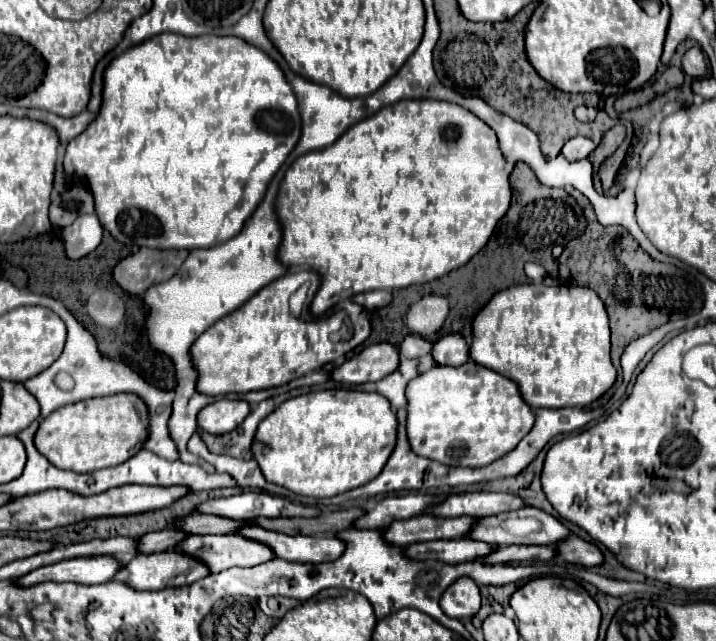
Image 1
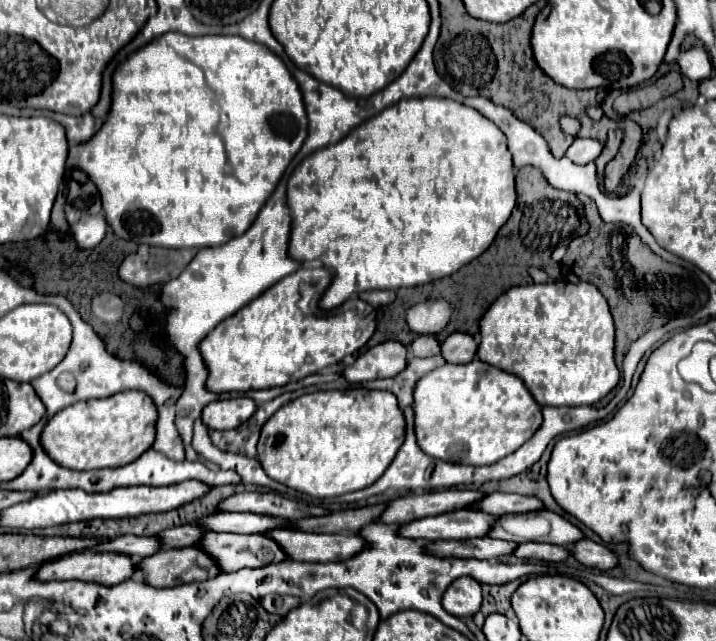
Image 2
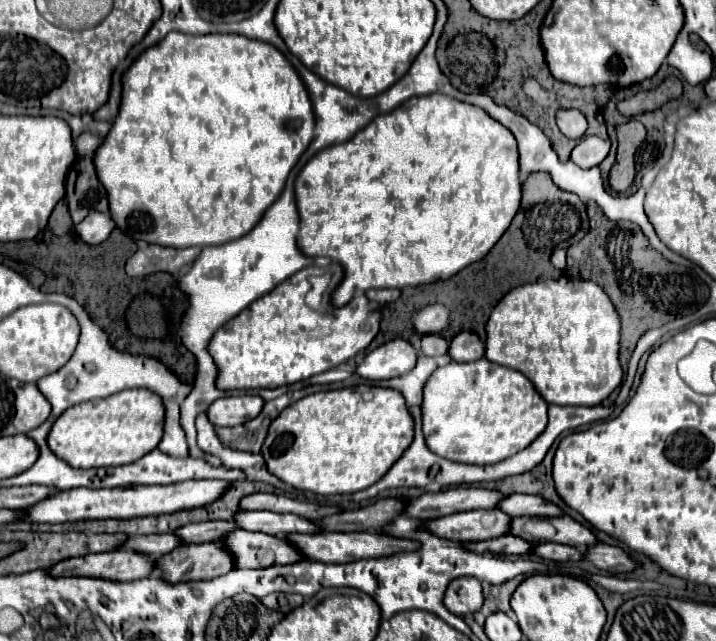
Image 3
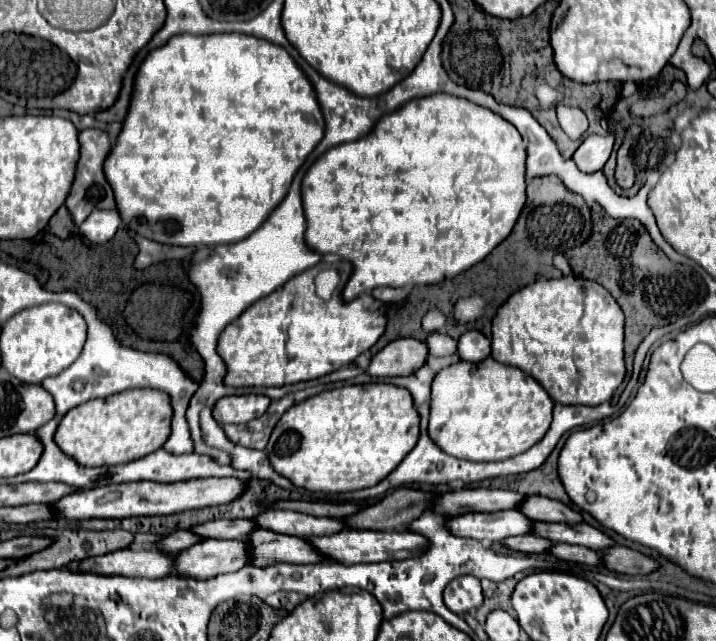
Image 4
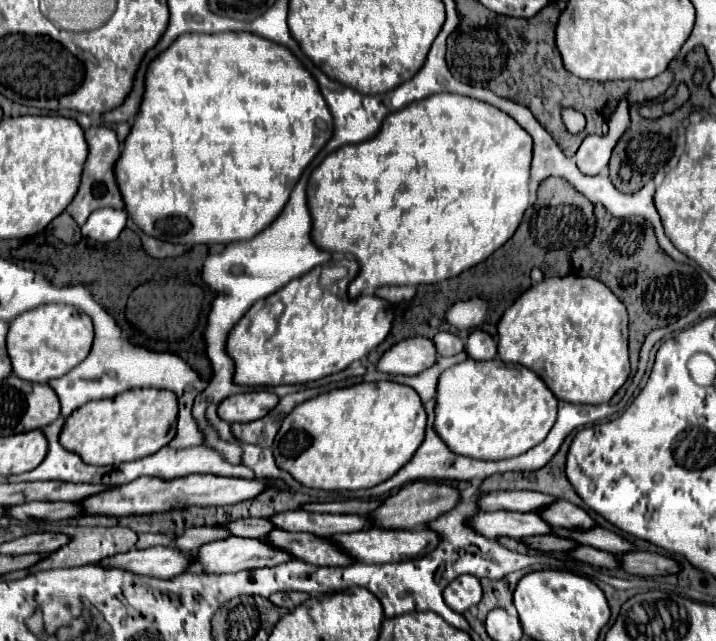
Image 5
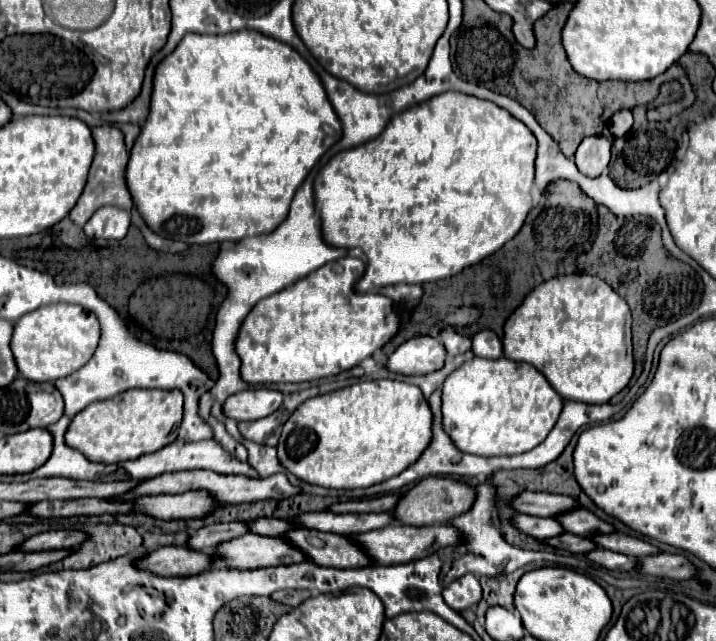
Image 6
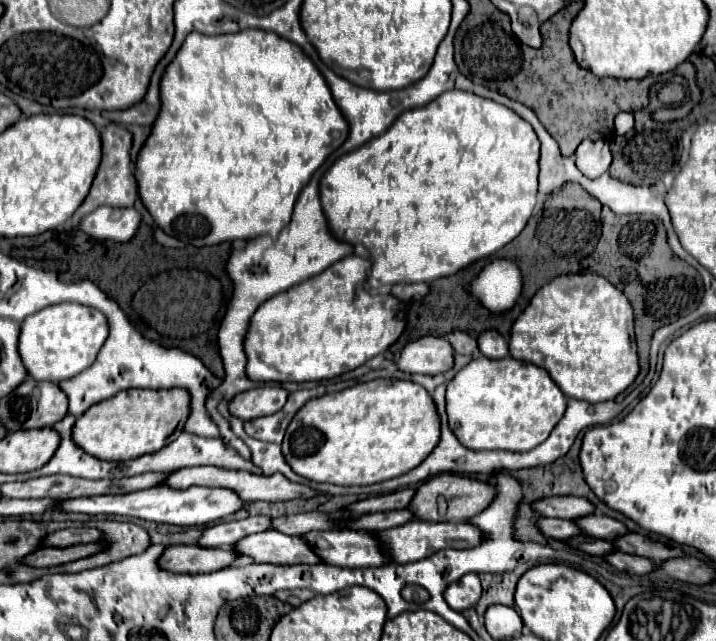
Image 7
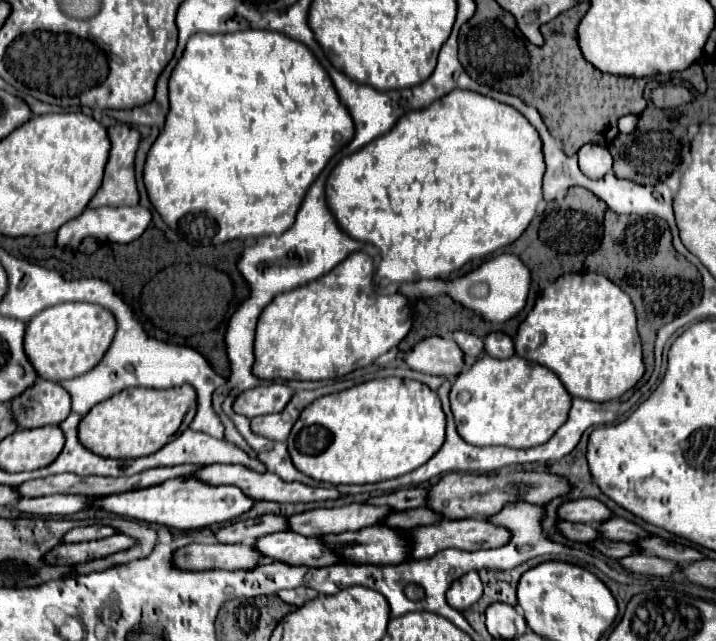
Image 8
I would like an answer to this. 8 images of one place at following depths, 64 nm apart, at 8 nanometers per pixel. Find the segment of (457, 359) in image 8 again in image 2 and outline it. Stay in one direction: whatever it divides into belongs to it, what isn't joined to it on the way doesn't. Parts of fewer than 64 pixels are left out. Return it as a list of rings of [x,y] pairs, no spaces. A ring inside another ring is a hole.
[[[390,340],[364,352],[352,366],[342,374],[350,382],[366,382],[376,378],[390,378],[400,374],[408,366],[410,352],[404,344]]]

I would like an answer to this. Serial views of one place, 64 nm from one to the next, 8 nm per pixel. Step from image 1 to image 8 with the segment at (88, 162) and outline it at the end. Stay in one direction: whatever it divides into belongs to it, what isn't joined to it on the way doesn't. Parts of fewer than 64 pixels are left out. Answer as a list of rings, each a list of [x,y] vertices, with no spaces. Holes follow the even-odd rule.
[[[244,30],[232,34],[196,34],[188,40],[184,56],[180,58],[170,78],[170,112],[166,116],[166,124],[158,140],[148,152],[148,160],[144,166],[144,184],[150,202],[156,208],[156,212],[162,216],[162,220],[170,226],[170,230],[174,230],[182,240],[186,240],[192,246],[212,246],[212,244],[224,244],[228,240],[280,234],[292,228],[308,188],[314,184],[314,180],[330,162],[330,158],[338,152],[338,148],[342,144],[348,144],[352,138],[354,138],[354,120],[348,108],[340,102],[328,72],[306,44],[300,44],[298,40],[292,40],[282,32],[270,32],[270,30]]]

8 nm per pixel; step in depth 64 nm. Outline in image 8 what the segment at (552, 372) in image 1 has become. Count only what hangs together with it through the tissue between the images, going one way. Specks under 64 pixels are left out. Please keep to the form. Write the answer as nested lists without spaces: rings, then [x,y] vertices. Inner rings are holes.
[[[594,272],[564,274],[548,288],[544,288],[526,320],[518,326],[514,344],[518,356],[550,368],[560,376],[562,384],[572,396],[592,402],[608,402],[620,398],[624,392],[636,386],[646,370],[642,360],[642,342],[637,330],[636,312],[628,294],[606,276]]]

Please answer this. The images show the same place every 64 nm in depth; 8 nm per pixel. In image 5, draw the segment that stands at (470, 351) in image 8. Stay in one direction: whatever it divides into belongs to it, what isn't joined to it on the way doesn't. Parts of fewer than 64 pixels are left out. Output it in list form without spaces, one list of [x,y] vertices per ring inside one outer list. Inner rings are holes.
[[[438,332],[434,338],[436,350],[440,352],[440,356],[456,356],[460,352],[464,352],[464,342],[452,334],[452,332]]]

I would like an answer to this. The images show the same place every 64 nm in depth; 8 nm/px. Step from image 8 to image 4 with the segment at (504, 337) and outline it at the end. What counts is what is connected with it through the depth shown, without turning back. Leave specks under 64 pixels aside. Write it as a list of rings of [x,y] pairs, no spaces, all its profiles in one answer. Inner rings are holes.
[[[468,330],[464,336],[460,336],[460,358],[462,360],[486,360],[492,354],[492,342],[478,330]]]

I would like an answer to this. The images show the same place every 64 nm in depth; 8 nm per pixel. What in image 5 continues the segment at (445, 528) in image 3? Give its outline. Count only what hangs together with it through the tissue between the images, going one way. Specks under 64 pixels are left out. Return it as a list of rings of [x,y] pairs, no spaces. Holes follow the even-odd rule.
[[[482,512],[482,516],[476,516],[472,526],[478,532],[484,532],[484,536],[514,536],[514,538],[526,538],[526,536],[544,536],[552,532],[552,526],[536,516],[536,514],[520,514],[520,512]]]

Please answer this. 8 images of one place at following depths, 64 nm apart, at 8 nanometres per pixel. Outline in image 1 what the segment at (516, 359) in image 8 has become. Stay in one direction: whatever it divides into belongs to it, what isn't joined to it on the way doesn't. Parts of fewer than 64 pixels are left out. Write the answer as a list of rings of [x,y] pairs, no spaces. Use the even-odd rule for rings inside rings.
[[[468,360],[462,366],[434,366],[414,378],[406,388],[408,398],[408,438],[412,450],[424,458],[454,466],[486,466],[506,456],[532,430],[536,414],[520,394],[514,380]]]

